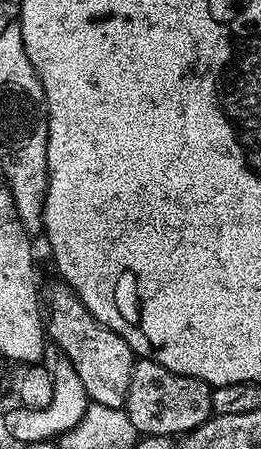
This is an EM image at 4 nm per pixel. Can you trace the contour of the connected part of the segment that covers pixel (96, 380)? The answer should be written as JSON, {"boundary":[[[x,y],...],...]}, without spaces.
{"boundary":[[[59,285],[52,291],[46,303],[52,306],[52,316],[46,319],[46,335],[54,344],[60,346],[59,354],[69,359],[75,372],[82,379],[86,393],[92,403],[123,408],[126,393],[130,393],[130,377],[134,373],[137,356],[126,345],[118,333],[102,325],[86,309],[86,305],[67,285]]]}

